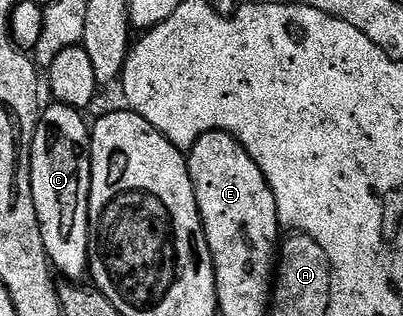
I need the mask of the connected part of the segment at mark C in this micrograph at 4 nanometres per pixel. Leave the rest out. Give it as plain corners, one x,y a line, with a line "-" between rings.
51,102
39,113
35,122
35,137
31,143
31,197
37,210
41,238
45,242
47,258
54,271
71,282
82,281
89,272
87,247
89,234
89,194
91,193
91,128
83,121
84,113
67,104

